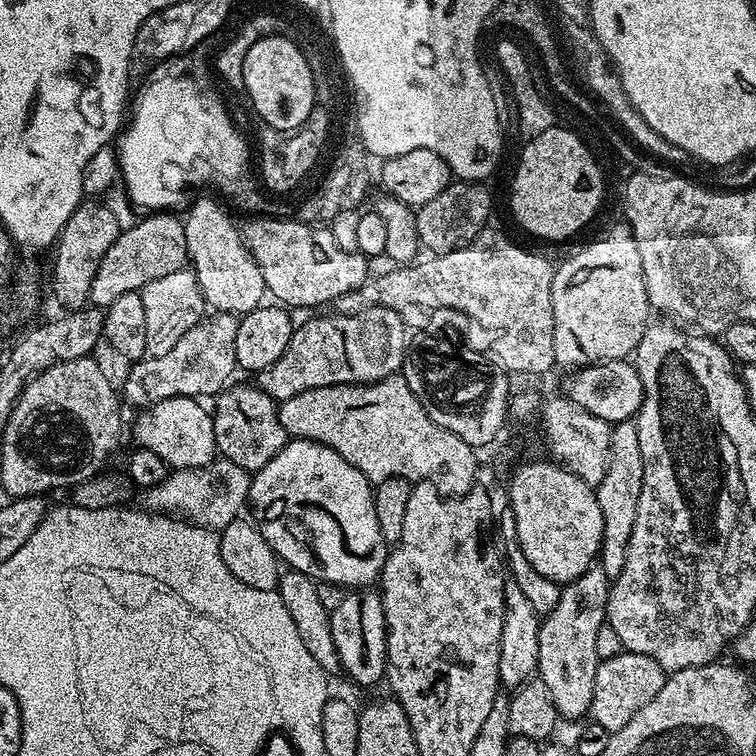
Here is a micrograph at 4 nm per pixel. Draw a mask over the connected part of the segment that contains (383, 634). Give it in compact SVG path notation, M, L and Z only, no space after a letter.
M376 590L345 591L342 602L330 614L330 634L334 634L334 650L338 650L338 658L343 675L348 675L356 684L368 688L385 679L388 667L388 627L384 617L384 607L380 601L380 593Z

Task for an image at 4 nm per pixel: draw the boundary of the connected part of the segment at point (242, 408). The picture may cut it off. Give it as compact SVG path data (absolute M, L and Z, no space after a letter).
M255 383L235 384L224 388L214 400L216 408L212 412L212 425L216 450L223 459L234 462L234 466L242 466L242 470L255 474L274 458L274 454L278 454L278 450L282 450L290 437L280 421L277 401L270 399Z

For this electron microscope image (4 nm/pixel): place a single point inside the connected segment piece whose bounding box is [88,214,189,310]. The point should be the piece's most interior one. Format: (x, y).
(156, 246)

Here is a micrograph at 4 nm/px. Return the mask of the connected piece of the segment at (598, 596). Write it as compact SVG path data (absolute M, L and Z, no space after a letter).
M590 567L561 587L558 606L541 619L536 671L546 690L550 690L557 717L576 720L579 716L587 717L592 711L594 674L600 664L594 637L606 622L609 587L610 577L603 568Z

